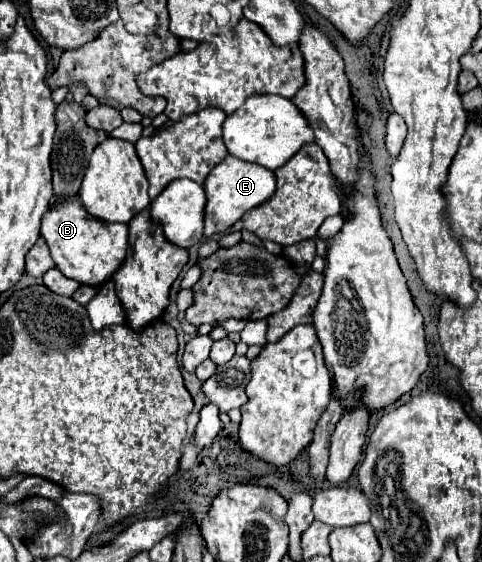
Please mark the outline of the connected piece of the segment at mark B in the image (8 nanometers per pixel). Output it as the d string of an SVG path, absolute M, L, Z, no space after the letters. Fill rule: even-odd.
M73 195L69 203L57 203L57 199L47 207L41 223L41 235L51 249L51 257L57 269L83 285L103 285L113 277L127 253L127 225L125 223L105 223L103 219L85 213L79 195Z

